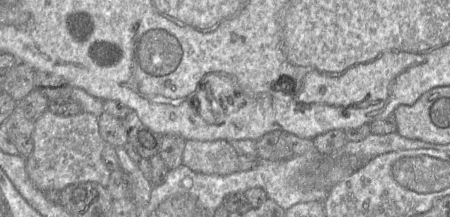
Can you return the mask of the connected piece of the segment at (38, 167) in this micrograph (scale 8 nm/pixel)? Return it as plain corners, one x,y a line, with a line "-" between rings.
47,110
36,120
31,136
34,147
26,160
26,170
37,189
44,193
61,191
68,185
82,182
97,182
107,187
111,171
102,158
106,142
100,134
98,117
87,112
62,116

